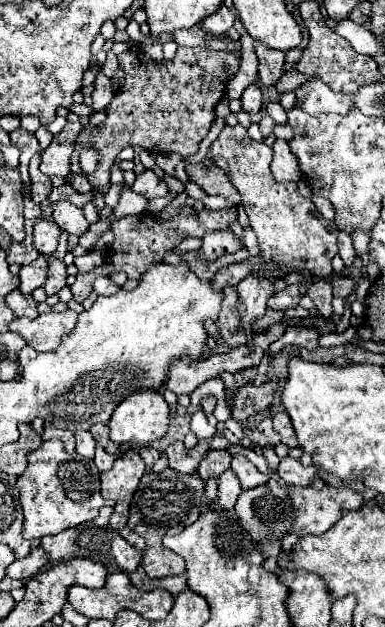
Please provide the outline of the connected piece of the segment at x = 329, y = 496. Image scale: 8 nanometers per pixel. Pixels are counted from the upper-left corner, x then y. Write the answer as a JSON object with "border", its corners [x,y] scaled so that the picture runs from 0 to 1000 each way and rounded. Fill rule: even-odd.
{"border":[[[818,762],[797,778],[761,775],[751,781],[756,781],[751,791],[761,797],[761,810],[766,810],[766,836],[761,836],[756,848],[766,848],[771,855],[839,852],[875,833],[875,826],[886,826],[891,810],[927,813],[927,810],[943,807],[943,791],[938,788],[927,788],[912,778],[860,778],[834,762]]]}

